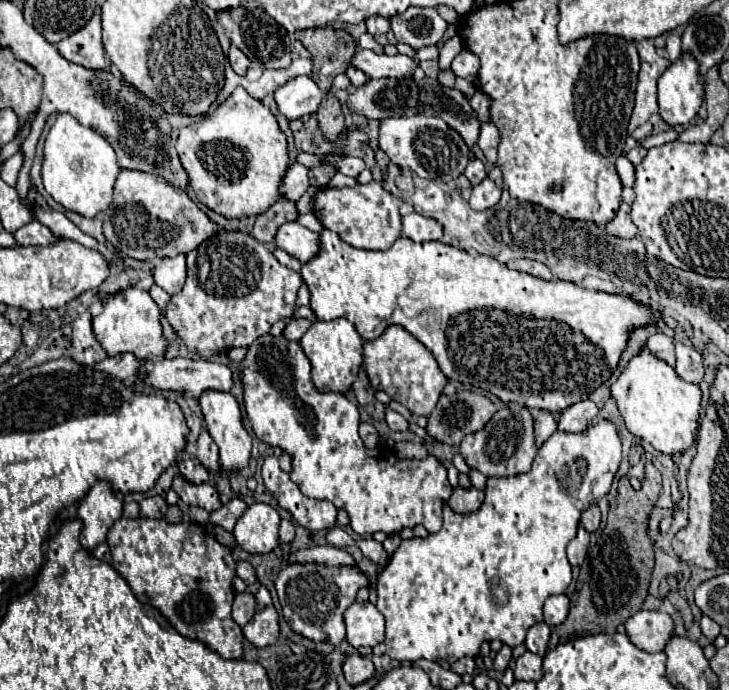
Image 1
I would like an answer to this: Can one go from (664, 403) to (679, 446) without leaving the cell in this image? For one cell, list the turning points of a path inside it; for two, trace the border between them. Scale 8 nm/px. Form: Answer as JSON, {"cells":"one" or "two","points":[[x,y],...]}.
{"cells":"one","points":[[669,427]]}

